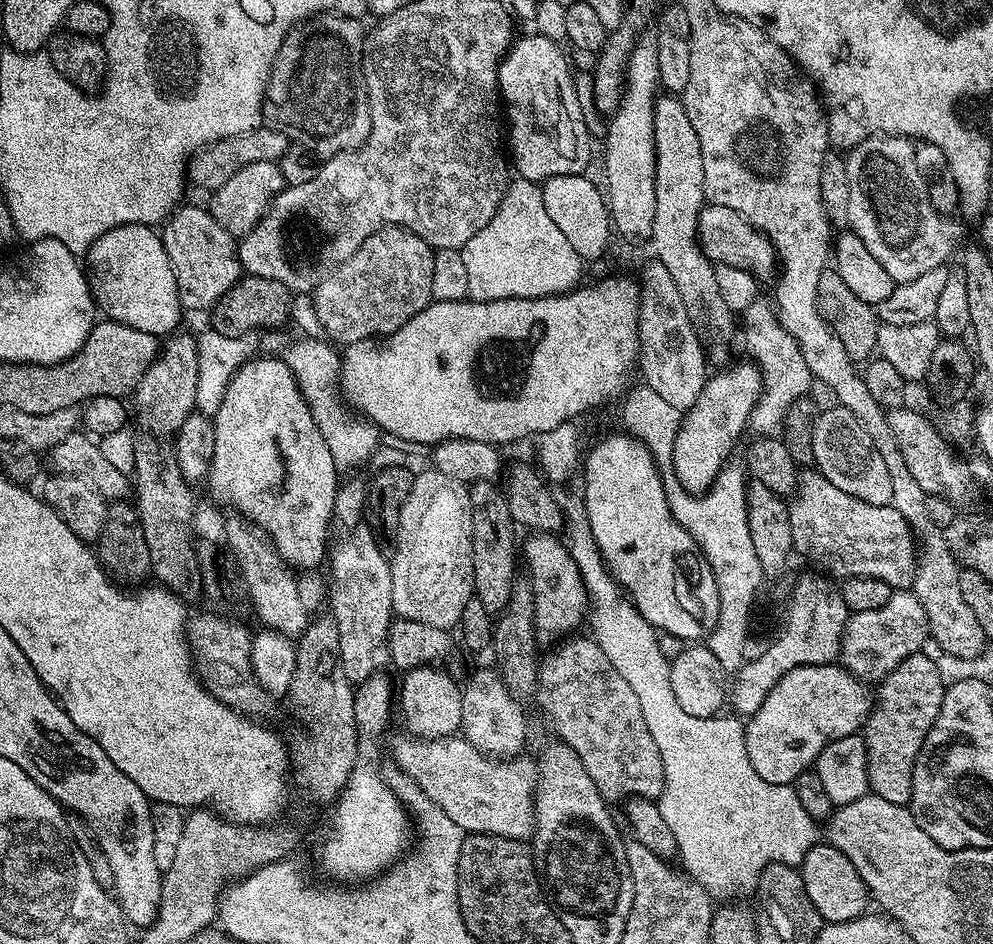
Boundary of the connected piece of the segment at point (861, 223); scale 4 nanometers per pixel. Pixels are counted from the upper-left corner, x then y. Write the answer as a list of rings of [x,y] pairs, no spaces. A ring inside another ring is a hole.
[[[871,136],[863,140],[847,153],[846,163],[850,174],[850,214],[848,228],[858,238],[862,238],[862,246],[874,254],[874,258],[882,265],[882,270],[890,274],[897,284],[905,284],[926,270],[934,270],[945,263],[944,259],[956,248],[960,240],[960,228],[955,219],[940,216],[928,193],[929,181],[920,173],[922,164],[915,160],[916,145],[907,136]]]

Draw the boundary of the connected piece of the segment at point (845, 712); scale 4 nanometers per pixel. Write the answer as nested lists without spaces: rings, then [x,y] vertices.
[[[839,663],[815,664],[790,670],[766,694],[766,702],[744,725],[750,766],[766,782],[792,784],[815,765],[818,754],[838,738],[857,735],[874,703],[869,685]]]

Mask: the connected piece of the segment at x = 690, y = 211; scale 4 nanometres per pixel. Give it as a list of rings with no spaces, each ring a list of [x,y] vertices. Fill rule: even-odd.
[[[672,94],[657,95],[654,106],[654,146],[655,213],[650,245],[656,251],[653,252],[655,259],[660,260],[666,270],[670,270],[674,286],[678,286],[678,294],[682,294],[682,302],[686,302],[692,325],[706,345],[707,355],[724,366],[729,363],[728,343],[732,340],[734,314],[718,290],[716,265],[700,249],[700,211],[706,206],[702,146],[698,142],[698,134],[694,134],[694,126],[690,126],[683,99]]]

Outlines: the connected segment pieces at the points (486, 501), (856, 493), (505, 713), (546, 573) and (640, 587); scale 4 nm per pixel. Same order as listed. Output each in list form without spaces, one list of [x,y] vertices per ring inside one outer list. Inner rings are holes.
[[[477,480],[469,487],[468,493],[472,507],[472,561],[476,587],[474,596],[482,602],[482,606],[486,606],[488,612],[500,614],[510,602],[512,585],[518,580],[518,540],[516,544],[508,498],[491,480]]]
[[[831,406],[819,413],[814,426],[814,464],[830,483],[838,486],[838,490],[846,490],[854,498],[871,504],[891,504],[890,470],[886,470],[886,462],[882,462],[882,454],[878,454],[878,446],[862,430],[862,422],[850,414],[850,410],[839,406]]]
[[[495,667],[480,668],[463,685],[462,698],[463,739],[469,740],[478,751],[493,758],[512,758],[524,744],[524,735],[528,732],[528,722],[520,709],[521,701],[512,696]]]
[[[532,534],[529,537],[522,544],[522,564],[528,567],[526,582],[533,590],[533,622],[541,641],[555,641],[575,633],[579,629],[576,627],[585,623],[590,597],[563,539],[552,534]]]
[[[620,432],[602,437],[589,452],[587,449],[582,460],[582,503],[587,531],[594,538],[607,571],[630,597],[645,622],[661,633],[676,635],[685,642],[703,641],[711,635],[719,620],[720,598],[714,570],[710,570],[710,562],[698,542],[674,518],[666,502],[660,472],[648,447],[636,437]]]

